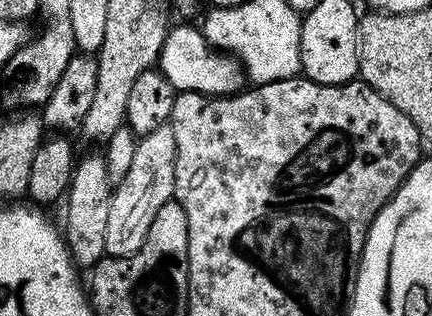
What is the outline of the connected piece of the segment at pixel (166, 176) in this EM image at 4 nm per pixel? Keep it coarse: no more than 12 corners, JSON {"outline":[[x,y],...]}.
{"outline":[[176,135],[139,137],[113,186],[104,247],[127,257],[174,196]]}

